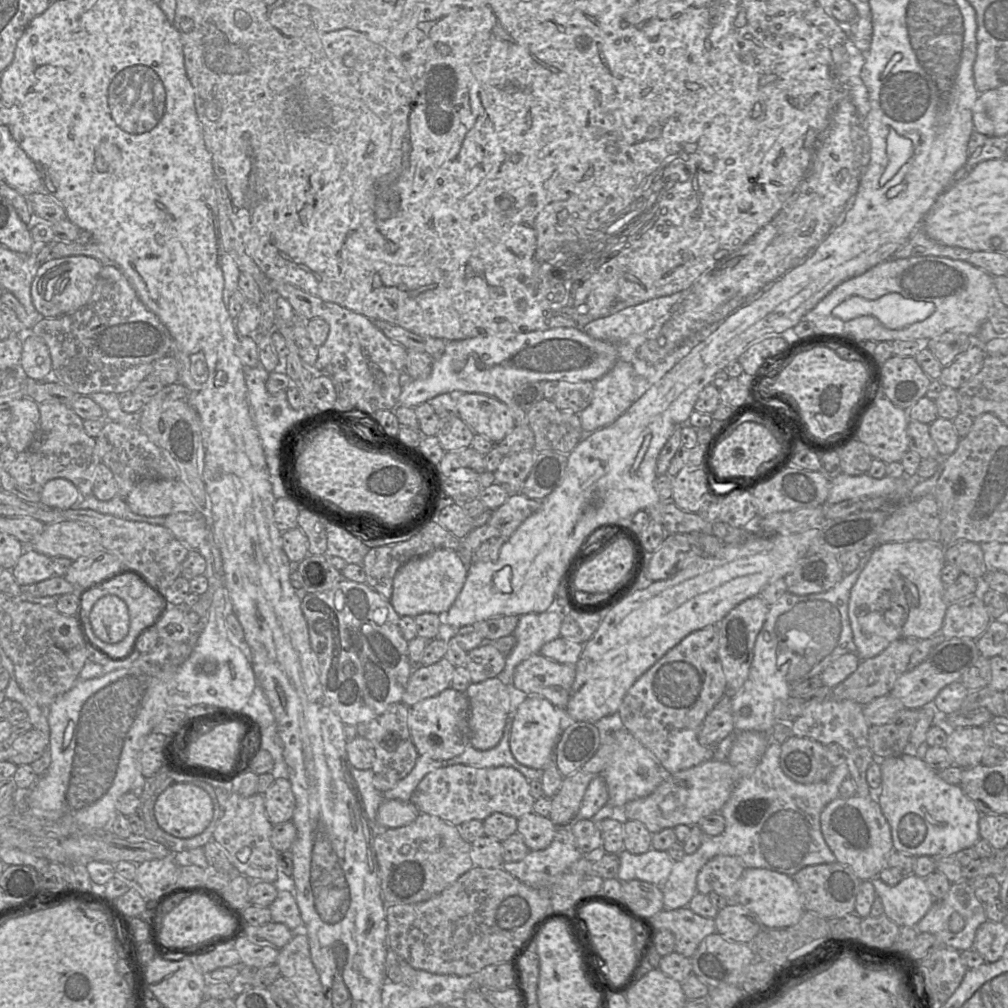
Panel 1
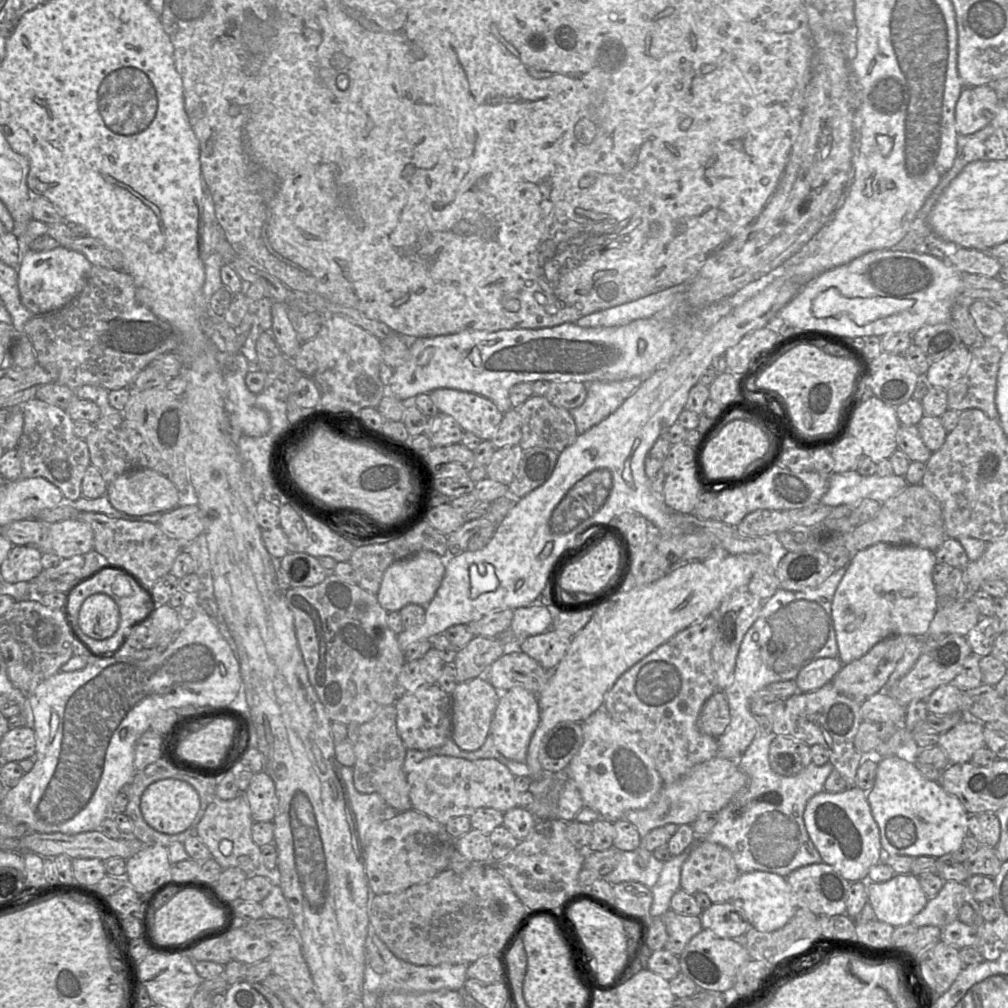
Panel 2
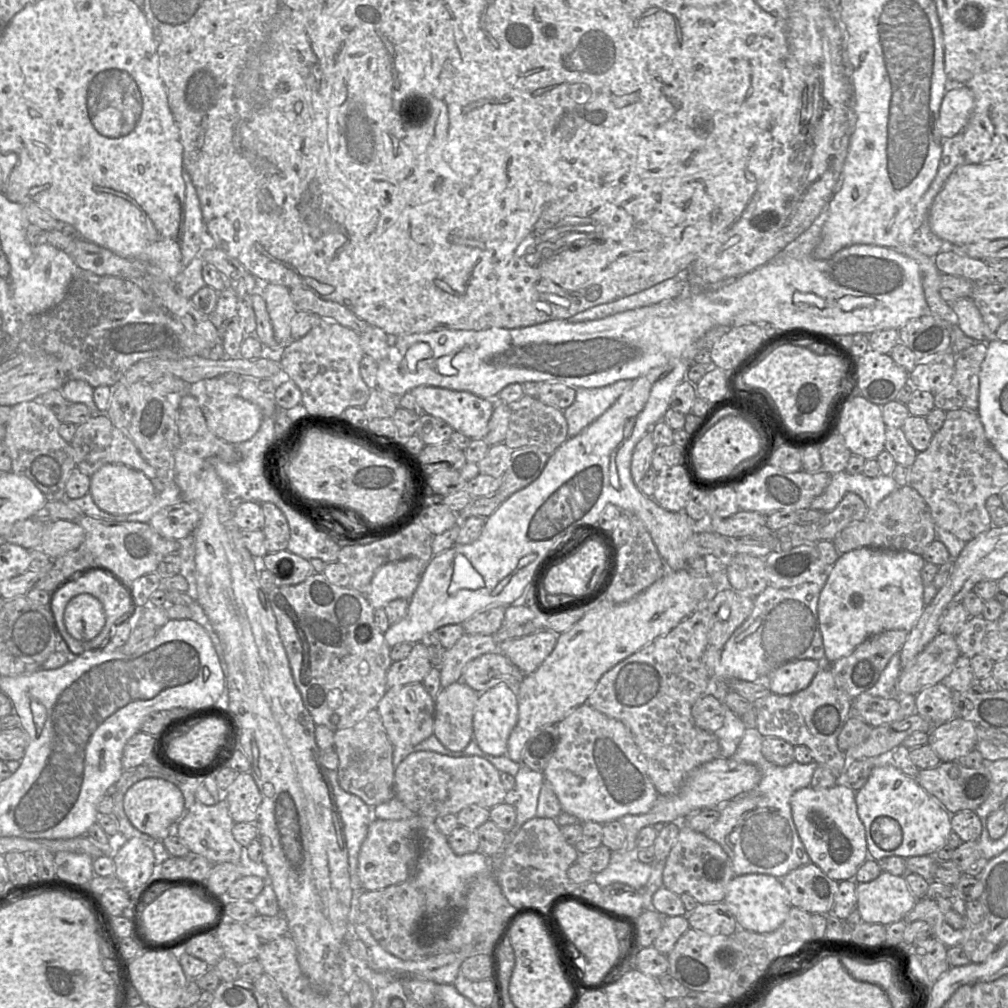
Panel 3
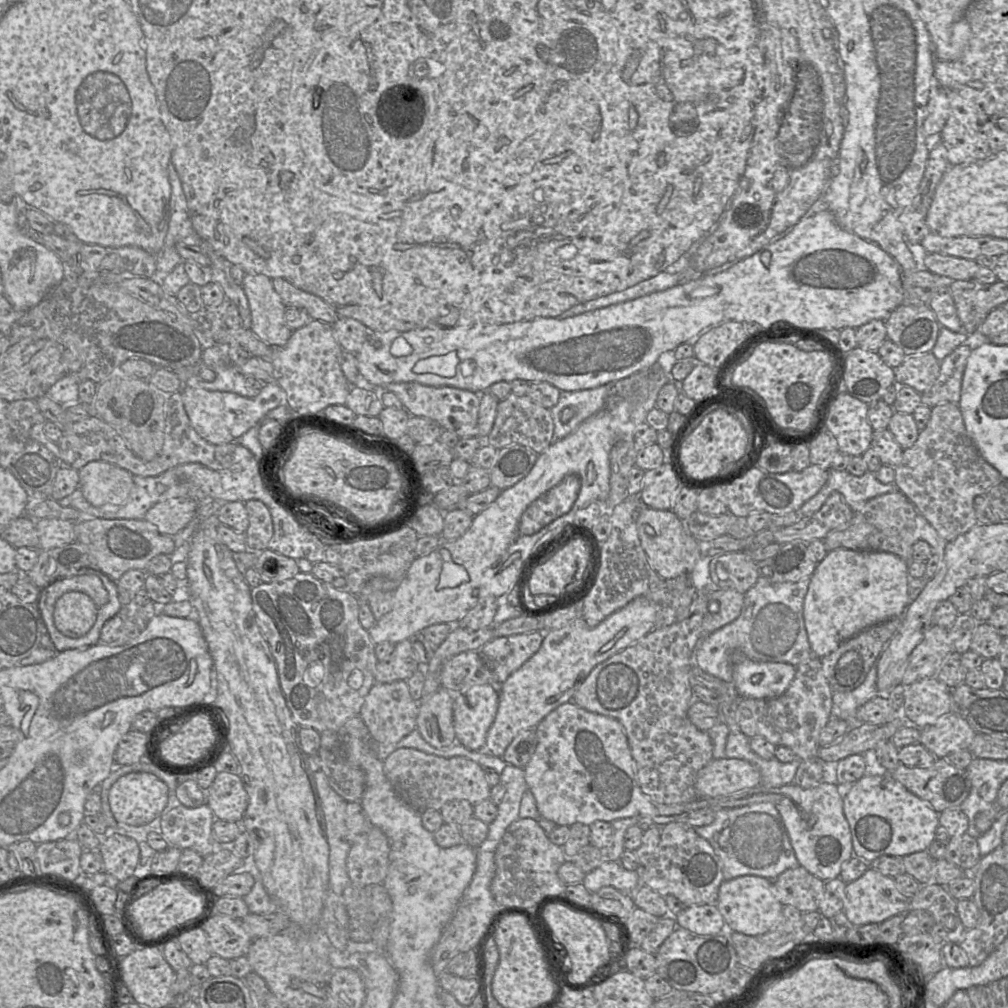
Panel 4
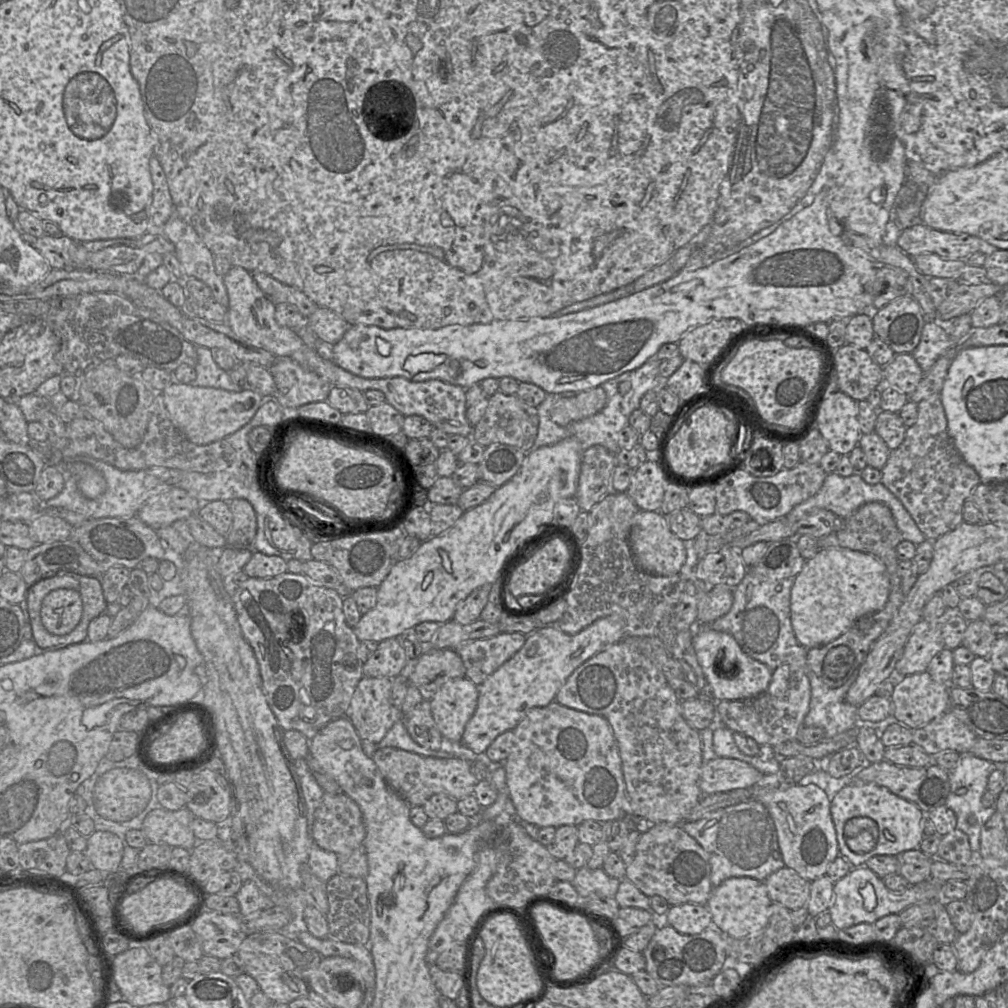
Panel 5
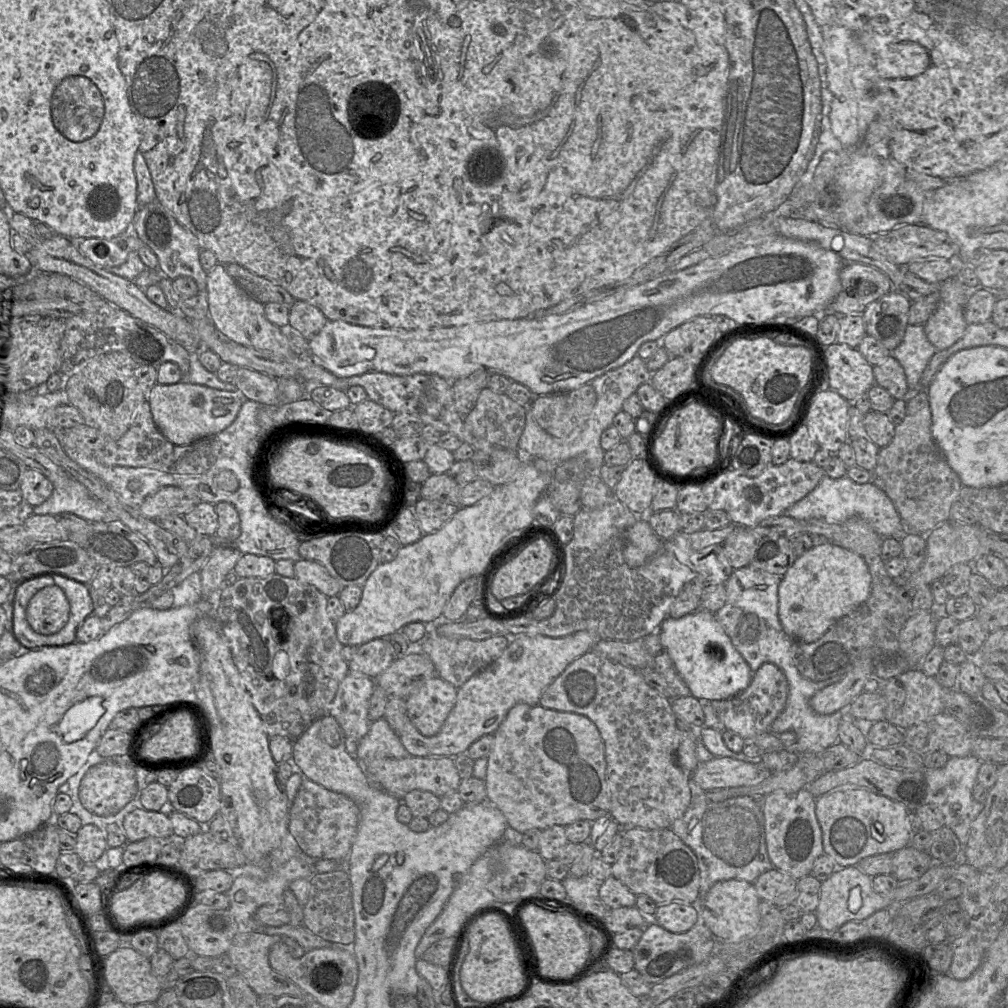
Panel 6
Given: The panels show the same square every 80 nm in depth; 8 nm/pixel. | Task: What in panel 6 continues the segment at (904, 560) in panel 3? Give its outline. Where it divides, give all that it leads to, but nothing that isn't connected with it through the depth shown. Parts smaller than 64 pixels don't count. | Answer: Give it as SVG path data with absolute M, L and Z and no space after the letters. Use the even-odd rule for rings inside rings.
M818 542L797 557L781 576L778 616L784 631L795 641L811 643L840 618L861 606L871 592L872 577L864 559L832 542Z

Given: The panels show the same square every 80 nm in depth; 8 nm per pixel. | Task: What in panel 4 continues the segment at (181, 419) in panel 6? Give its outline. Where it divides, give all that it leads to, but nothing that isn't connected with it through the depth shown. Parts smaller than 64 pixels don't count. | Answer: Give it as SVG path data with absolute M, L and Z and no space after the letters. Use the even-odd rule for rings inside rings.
M265 383L260 393L247 398L230 392L208 391L184 385L178 393L190 424L198 435L211 444L221 445L241 437L257 425L266 414L279 406L287 406L285 391L276 383Z

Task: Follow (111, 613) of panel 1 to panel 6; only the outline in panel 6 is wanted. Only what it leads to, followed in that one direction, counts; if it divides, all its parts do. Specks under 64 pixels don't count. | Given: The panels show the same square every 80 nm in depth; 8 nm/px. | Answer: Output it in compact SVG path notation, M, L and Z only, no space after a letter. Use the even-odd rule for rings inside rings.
M47 586L35 593L26 609L30 627L41 634L54 634L67 623L70 604L58 586Z

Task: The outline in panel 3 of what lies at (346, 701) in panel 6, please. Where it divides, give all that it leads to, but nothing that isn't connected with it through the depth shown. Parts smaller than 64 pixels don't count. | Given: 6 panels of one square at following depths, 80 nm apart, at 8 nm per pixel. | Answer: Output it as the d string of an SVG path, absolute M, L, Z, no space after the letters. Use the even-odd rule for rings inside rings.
M422 683L388 689L375 710L380 714L387 736L395 748L415 746L433 736L435 697L427 692Z

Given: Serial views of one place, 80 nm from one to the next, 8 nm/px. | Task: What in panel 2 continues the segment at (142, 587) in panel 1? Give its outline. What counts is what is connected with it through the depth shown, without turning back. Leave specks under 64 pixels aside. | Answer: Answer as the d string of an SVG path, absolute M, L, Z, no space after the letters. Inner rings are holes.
M101 571L83 580L77 587L67 593L67 605L64 612L67 616L73 636L85 645L88 650L93 653L110 651L117 654L117 651L122 647L125 639L129 635L131 628L144 621L155 607L156 605L153 602L150 592L141 590L133 580L122 575L114 575L108 571ZM93 594L105 594L111 597L119 608L119 627L113 636L104 640L95 640L86 636L81 632L78 626L79 609L83 601Z

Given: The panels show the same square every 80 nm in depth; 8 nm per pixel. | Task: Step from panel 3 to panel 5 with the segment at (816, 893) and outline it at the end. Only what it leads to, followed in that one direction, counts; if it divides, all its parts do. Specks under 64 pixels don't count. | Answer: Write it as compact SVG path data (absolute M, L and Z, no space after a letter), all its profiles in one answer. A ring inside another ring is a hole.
M781 868L765 881L768 895L773 903L789 910L805 907L810 895L810 881L802 878L791 868Z

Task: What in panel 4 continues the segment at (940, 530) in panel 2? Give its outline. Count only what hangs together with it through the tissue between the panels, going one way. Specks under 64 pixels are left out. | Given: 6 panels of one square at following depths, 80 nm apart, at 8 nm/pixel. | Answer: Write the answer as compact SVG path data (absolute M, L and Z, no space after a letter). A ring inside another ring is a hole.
M897 491L869 500L859 512L855 512L851 523L845 530L831 532L822 541L828 552L840 548L887 552L910 562L913 560L913 545L921 540L916 521L923 528L925 524L929 524L915 505L903 493Z

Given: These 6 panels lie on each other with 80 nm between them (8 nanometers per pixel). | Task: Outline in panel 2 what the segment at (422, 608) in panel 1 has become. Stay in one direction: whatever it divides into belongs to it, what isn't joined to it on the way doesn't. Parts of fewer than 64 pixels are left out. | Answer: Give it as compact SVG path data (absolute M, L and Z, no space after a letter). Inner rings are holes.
M421 552L391 564L384 572L376 594L382 608L388 612L399 612L409 604L426 606L435 596L446 569L446 556L434 552Z

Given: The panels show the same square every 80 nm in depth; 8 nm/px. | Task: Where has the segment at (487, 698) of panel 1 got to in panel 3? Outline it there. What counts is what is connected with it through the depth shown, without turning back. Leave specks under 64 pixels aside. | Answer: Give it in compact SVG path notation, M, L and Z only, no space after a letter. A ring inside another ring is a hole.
M456 682L436 695L433 736L447 749L463 751L473 740L473 715L480 694Z

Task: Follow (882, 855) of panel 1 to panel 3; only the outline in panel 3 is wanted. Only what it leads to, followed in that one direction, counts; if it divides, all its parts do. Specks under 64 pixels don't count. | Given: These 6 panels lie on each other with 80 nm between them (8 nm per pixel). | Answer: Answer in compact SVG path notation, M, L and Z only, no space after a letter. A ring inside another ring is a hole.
M838 784L826 789L807 787L797 790L792 795L790 804L793 822L811 863L837 882L853 880L860 866L869 858L865 826L857 813L856 791Z

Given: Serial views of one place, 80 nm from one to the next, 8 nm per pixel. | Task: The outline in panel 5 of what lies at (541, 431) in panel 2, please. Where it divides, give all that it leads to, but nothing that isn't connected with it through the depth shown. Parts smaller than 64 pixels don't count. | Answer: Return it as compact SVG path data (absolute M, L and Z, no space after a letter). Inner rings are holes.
M496 392L489 397L488 406L479 422L473 426L471 440L484 447L492 444L510 445L525 452L535 448L539 428L537 407L528 405L516 395Z

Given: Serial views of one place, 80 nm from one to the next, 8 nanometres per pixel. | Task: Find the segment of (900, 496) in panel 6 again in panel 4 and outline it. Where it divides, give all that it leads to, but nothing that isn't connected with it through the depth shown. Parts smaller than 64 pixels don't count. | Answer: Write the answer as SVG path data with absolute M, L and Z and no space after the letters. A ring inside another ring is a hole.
M943 403L931 408L926 427L913 446L903 451L901 463L894 467L894 484L947 542L979 524L974 499L1005 479L979 453L966 431L960 408Z

